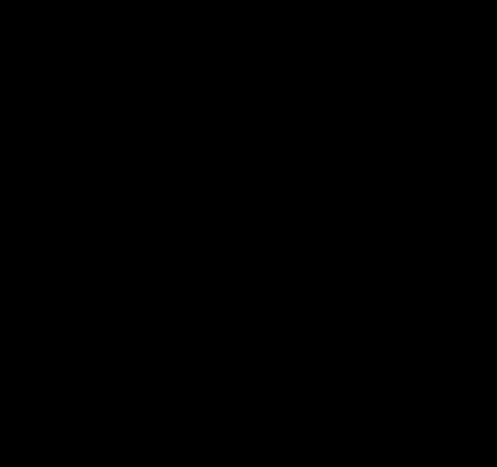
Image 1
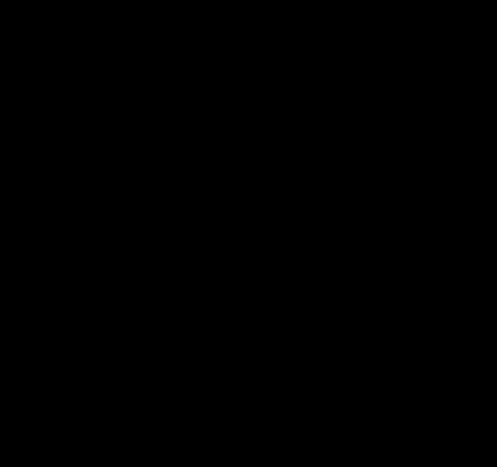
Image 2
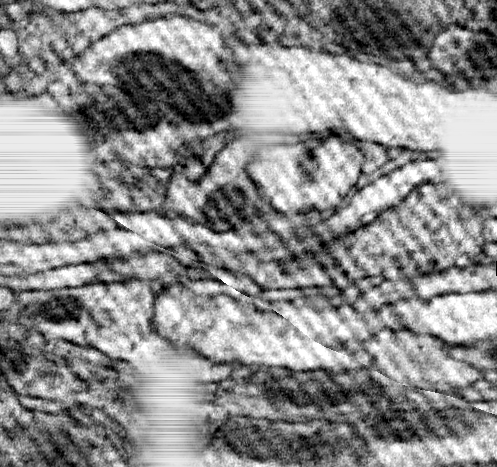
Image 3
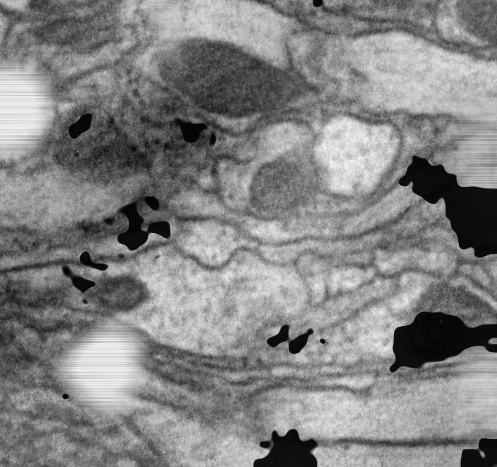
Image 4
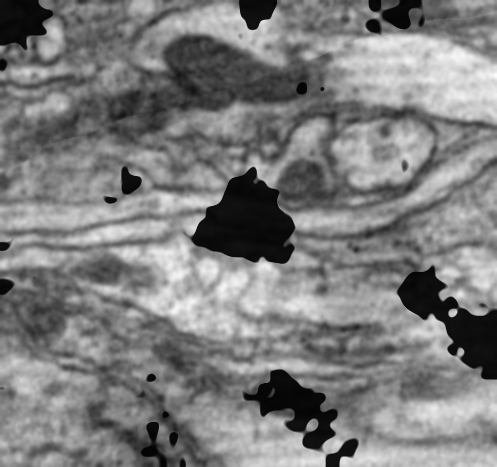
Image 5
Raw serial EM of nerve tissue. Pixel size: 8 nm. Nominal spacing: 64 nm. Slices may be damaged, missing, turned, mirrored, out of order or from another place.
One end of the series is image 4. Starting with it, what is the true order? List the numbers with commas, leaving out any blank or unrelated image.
4, 5, 3

